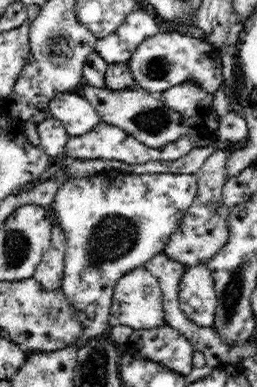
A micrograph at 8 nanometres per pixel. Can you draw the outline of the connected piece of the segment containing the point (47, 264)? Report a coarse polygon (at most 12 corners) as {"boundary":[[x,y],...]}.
{"boundary":[[58,223],[33,278],[52,291],[62,285],[67,239]]}

